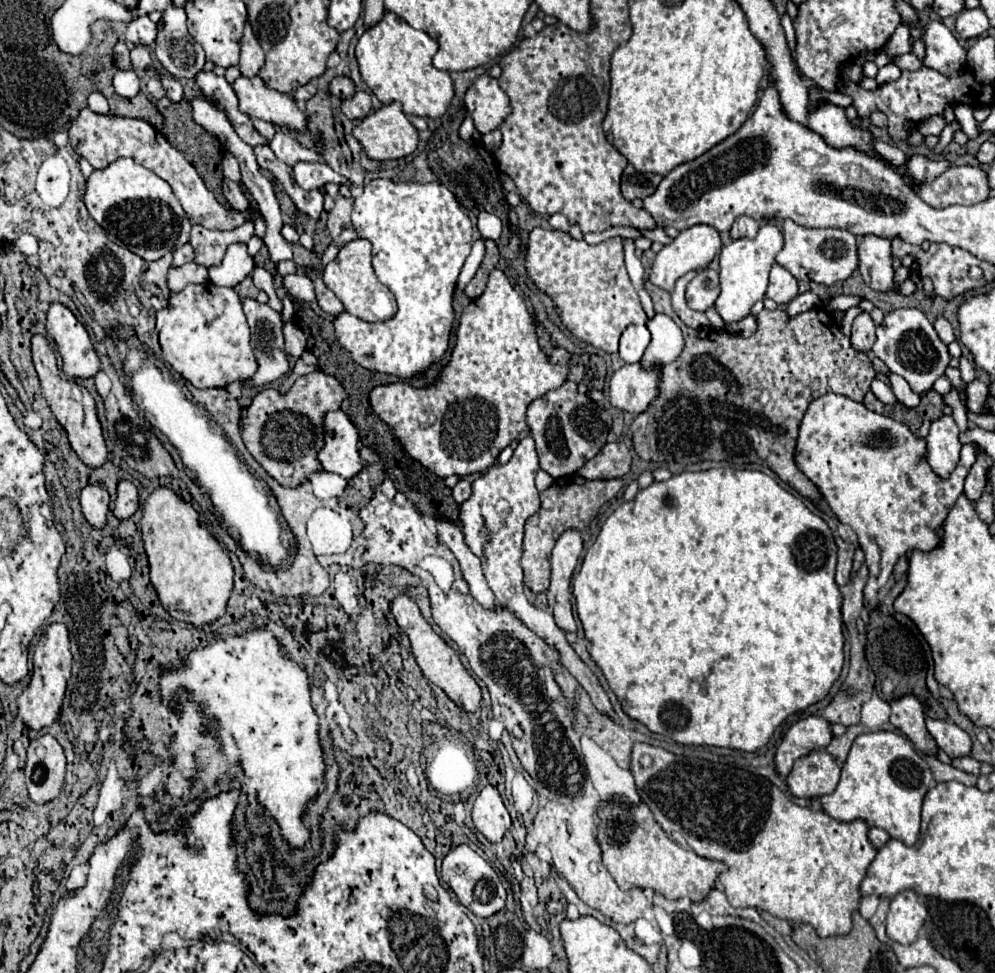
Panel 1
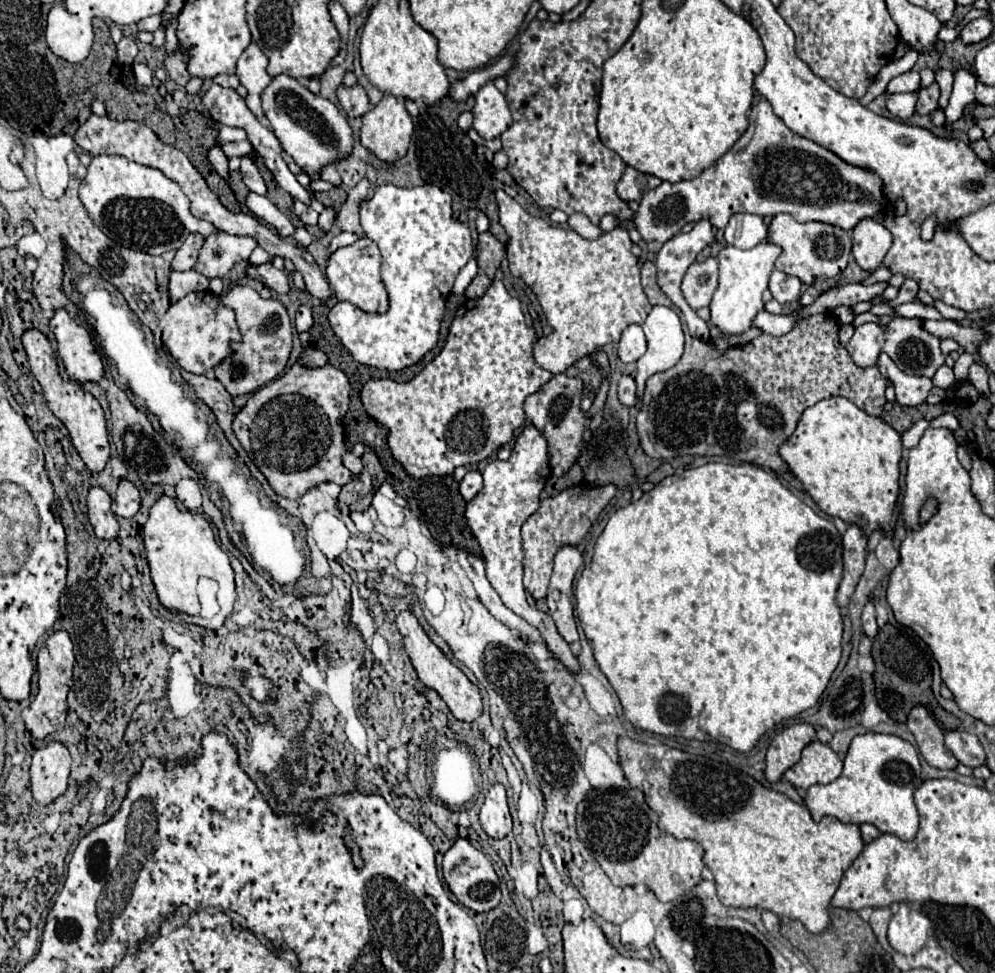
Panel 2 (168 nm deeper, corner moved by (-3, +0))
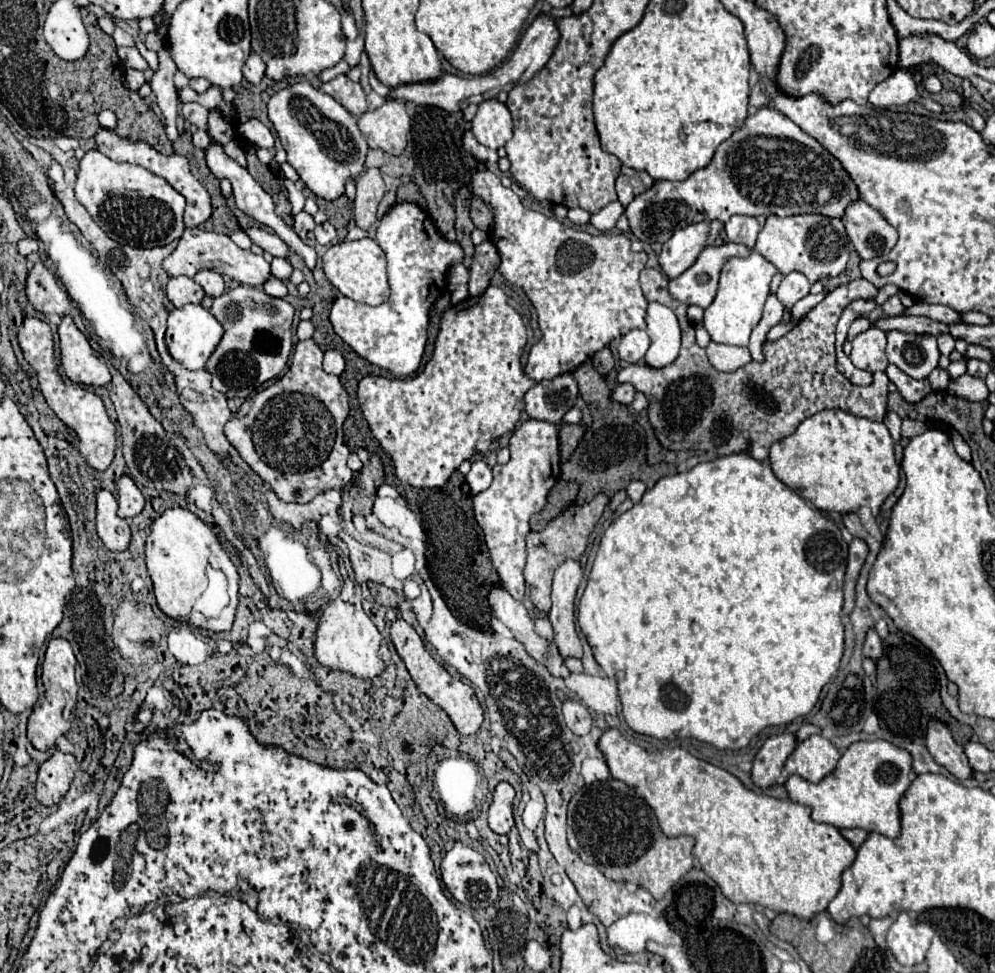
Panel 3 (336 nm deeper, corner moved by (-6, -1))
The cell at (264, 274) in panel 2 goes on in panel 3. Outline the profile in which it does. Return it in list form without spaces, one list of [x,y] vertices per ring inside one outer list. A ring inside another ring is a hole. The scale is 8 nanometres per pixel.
[[[198,227],[184,231],[184,235],[178,241],[178,247],[174,249],[174,253],[170,257],[166,257],[162,267],[166,269],[166,273],[170,277],[178,277],[178,275],[194,277],[200,269],[208,267],[208,269],[214,269],[222,275],[228,275],[230,279],[234,279],[242,285],[254,285],[254,287],[262,287],[272,277],[270,263],[266,263],[262,255],[254,255],[250,251],[240,249],[228,235],[202,231]]]

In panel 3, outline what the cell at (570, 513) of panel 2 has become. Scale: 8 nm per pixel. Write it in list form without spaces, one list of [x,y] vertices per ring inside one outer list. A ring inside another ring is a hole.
[[[600,493],[592,501],[588,501],[584,505],[576,505],[574,503],[562,515],[558,515],[556,519],[552,519],[542,531],[530,531],[526,535],[528,563],[526,563],[526,569],[524,569],[524,577],[526,577],[526,585],[530,589],[532,603],[542,613],[548,613],[550,611],[550,587],[552,587],[552,573],[554,573],[554,569],[562,561],[566,561],[566,559],[580,559],[580,555],[586,549],[588,537],[590,537],[592,529],[596,527],[596,523],[600,521],[600,515],[602,515],[604,507],[608,505],[608,501],[610,499]]]

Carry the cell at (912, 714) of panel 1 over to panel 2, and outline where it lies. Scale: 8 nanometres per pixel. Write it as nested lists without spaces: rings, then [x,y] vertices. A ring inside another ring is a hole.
[[[915,706],[907,718],[907,726],[913,732],[919,750],[929,766],[953,770],[959,764],[957,758],[947,750],[943,742],[943,730],[937,726],[935,718],[927,712],[927,708]]]

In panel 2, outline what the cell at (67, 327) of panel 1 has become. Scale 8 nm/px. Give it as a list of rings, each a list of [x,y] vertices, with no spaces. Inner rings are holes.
[[[57,310],[51,318],[51,332],[57,338],[57,352],[63,360],[67,376],[75,382],[99,382],[103,378],[103,362],[91,344],[91,336],[65,310]]]

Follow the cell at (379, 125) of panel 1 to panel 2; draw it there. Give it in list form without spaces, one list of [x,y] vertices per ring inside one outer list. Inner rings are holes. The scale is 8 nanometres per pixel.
[[[385,94],[373,110],[361,116],[361,122],[361,144],[379,160],[393,162],[407,154],[413,120],[399,98]]]

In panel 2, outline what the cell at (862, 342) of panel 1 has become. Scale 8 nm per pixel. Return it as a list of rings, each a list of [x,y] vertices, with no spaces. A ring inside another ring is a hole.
[[[869,322],[869,324],[855,328],[855,334],[847,346],[847,352],[857,366],[867,368],[867,366],[877,364],[877,358],[883,350],[883,344],[885,344],[885,340],[883,340],[881,326]]]

